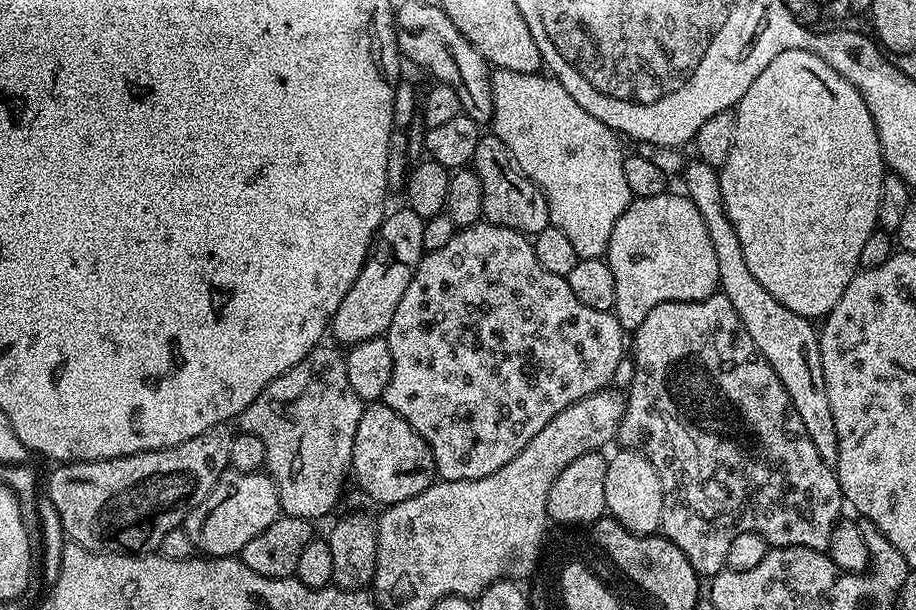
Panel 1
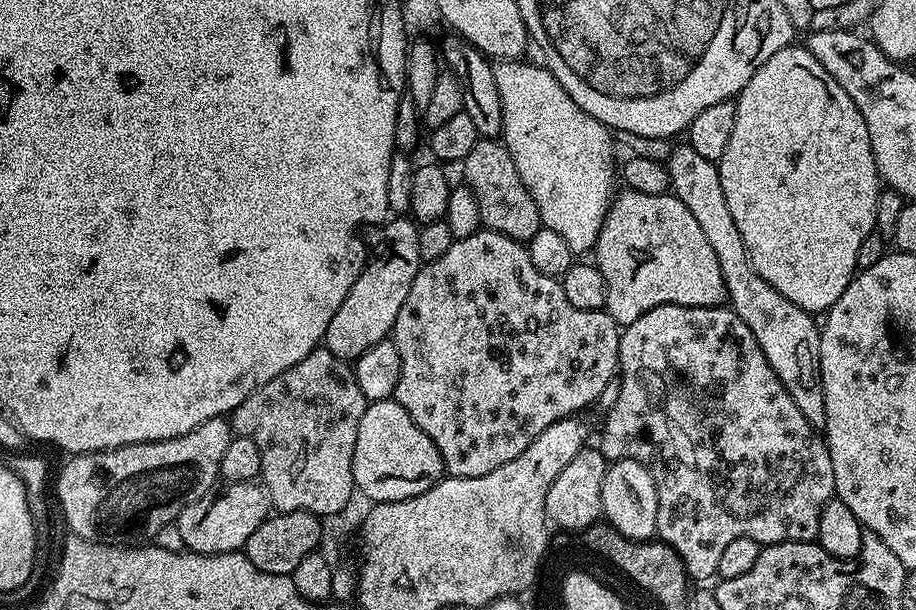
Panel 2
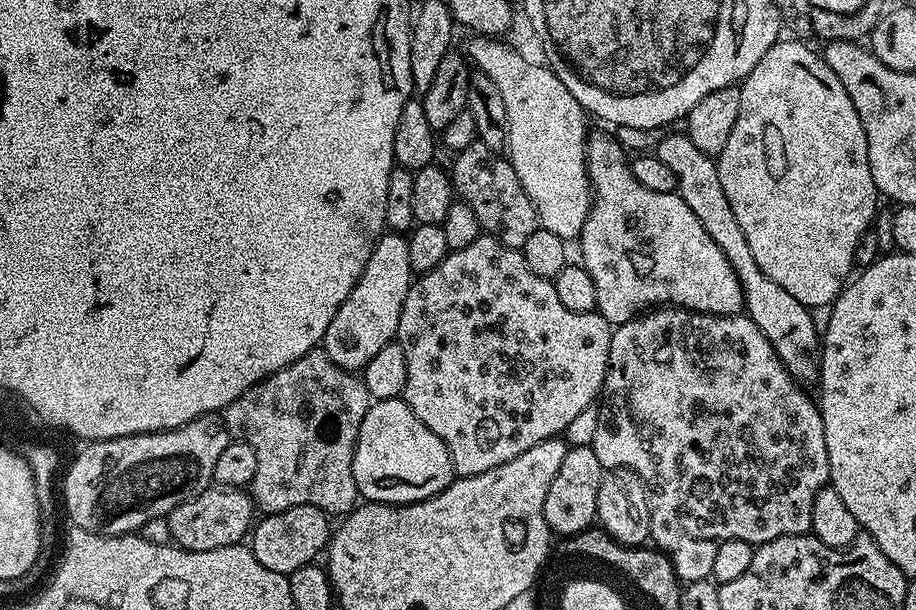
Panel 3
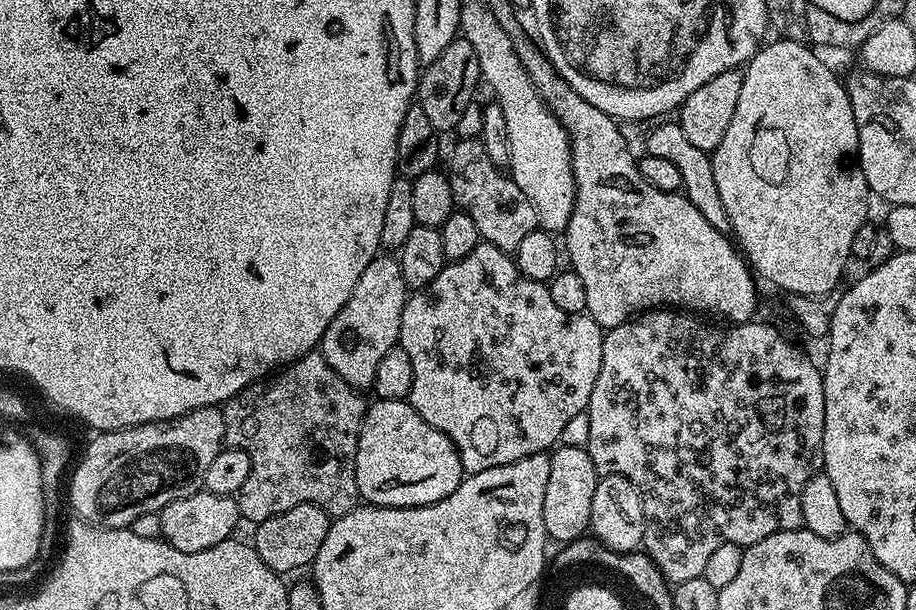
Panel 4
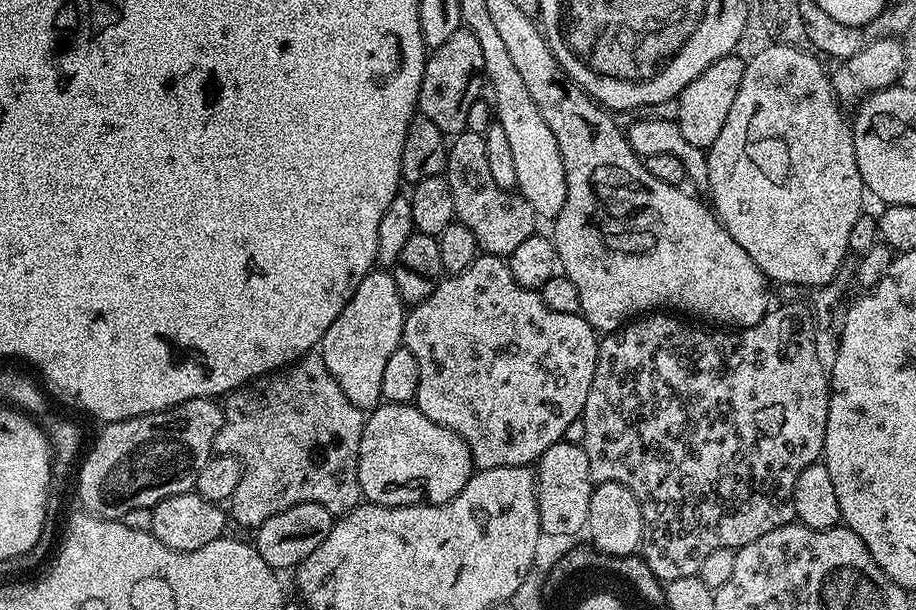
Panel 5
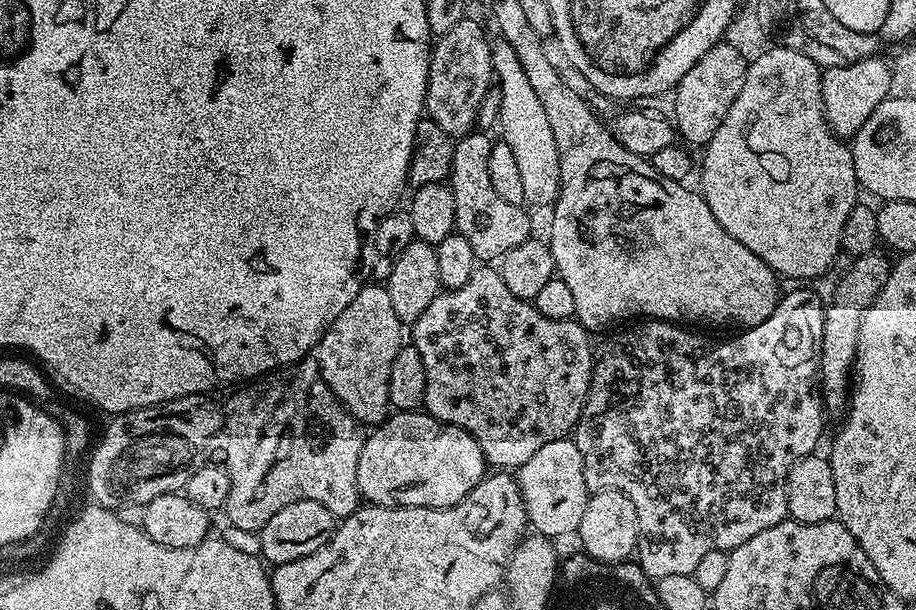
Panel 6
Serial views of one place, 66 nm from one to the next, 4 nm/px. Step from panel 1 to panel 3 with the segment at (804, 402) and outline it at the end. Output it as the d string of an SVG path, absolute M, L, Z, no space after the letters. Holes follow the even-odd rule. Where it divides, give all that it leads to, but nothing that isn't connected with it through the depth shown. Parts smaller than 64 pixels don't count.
M669 131L657 142L654 154L674 170L676 192L694 210L698 222L706 229L706 234L718 242L718 250L726 254L726 262L738 274L738 282L742 286L744 295L744 312L766 334L770 346L778 354L782 366L790 373L793 380L805 390L812 390L820 383L820 354L822 351L822 336L818 331L818 324L812 321L813 313L794 294L782 290L778 282L766 278L762 274L762 266L754 259L749 244L746 243L746 234L742 234L742 226L738 226L738 218L734 218L734 210L730 210L730 202L726 202L726 190L722 190L722 178L718 178L716 160L702 154L694 142L683 131Z

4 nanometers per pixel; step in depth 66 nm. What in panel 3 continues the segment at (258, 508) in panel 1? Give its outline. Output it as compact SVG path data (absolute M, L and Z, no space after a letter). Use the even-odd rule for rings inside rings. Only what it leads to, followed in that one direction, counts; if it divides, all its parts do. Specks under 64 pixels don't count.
M210 486L202 494L182 502L167 516L171 543L185 552L218 550L222 546L241 543L253 527L252 512L254 513L254 501L247 491Z

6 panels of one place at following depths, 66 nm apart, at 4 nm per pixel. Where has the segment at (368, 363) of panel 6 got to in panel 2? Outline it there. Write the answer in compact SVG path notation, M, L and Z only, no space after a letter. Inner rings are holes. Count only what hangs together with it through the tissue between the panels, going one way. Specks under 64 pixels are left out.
M392 218L379 232L380 245L376 252L374 248L369 255L354 286L350 286L350 294L342 298L342 306L338 306L338 314L330 318L330 326L322 341L323 347L349 362L355 362L362 354L366 354L366 350L370 350L370 346L391 337L398 310L402 310L402 302L406 302L406 294L410 294L410 286L414 286L414 278L422 267L417 221L411 218Z

